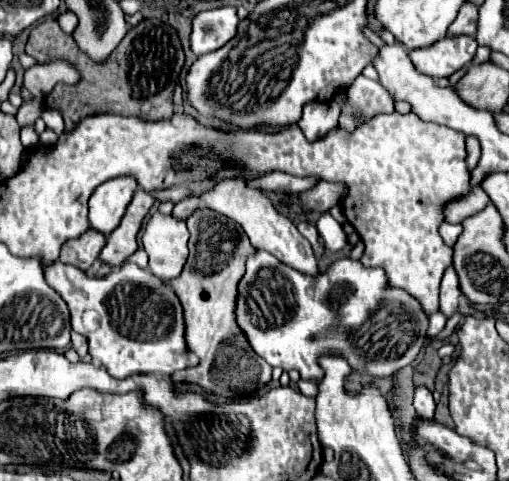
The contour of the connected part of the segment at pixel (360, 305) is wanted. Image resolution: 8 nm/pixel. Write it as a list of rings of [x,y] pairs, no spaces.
[[[256,248],[256,252],[246,258],[246,272],[238,282],[236,324],[260,358],[286,372],[298,370],[302,378],[322,378],[322,370],[318,368],[318,356],[322,352],[344,354],[354,368],[346,388],[358,390],[360,384],[378,380],[380,376],[390,376],[416,360],[426,340],[428,316],[422,308],[418,308],[418,302],[412,296],[386,288],[386,274],[380,268],[362,268],[358,260],[342,258],[326,272],[318,274],[318,280],[310,280],[310,276],[302,276],[300,272],[286,268],[286,264],[278,262],[278,258]]]

